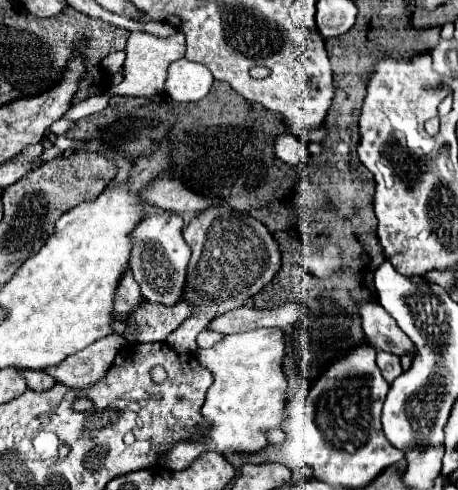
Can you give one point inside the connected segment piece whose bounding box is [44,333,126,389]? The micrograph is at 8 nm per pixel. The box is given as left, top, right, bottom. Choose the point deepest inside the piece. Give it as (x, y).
(87, 366)

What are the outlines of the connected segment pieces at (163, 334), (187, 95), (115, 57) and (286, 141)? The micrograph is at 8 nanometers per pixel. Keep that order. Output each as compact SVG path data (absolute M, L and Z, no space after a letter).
M144 301L136 313L128 319L128 325L124 329L124 337L128 341L138 343L156 343L166 341L168 333L178 329L182 321L192 317L192 305L160 305L160 303L148 303Z
M178 59L168 67L164 91L178 103L200 101L208 95L212 81L214 77L204 65L192 63L188 59Z
M114 51L114 53L108 53L108 57L104 57L102 65L108 73L116 73L122 69L122 63L124 63L124 51Z
M288 133L288 135L282 135L276 139L276 155L288 165L300 165L300 163L308 161L310 149L308 149L306 141Z

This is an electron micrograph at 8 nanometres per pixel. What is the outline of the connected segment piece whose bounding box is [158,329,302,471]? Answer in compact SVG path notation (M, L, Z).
M254 329L226 335L214 347L198 349L198 361L214 373L214 383L208 389L206 403L202 407L202 415L208 419L210 429L202 429L202 437L198 441L176 443L164 457L160 457L158 465L170 471L182 471L188 469L204 451L252 453L266 447L268 439L264 431L280 427L285 414L295 412L302 403L298 395L293 395L292 399L287 396L288 381L282 373L284 351L280 329Z

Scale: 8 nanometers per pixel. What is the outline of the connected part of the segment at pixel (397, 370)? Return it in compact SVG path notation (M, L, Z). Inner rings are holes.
M378 351L378 357L376 357L376 365L380 367L382 371L382 377L392 383L400 373L402 373L402 367L400 367L400 359L392 353L386 353L386 351Z

